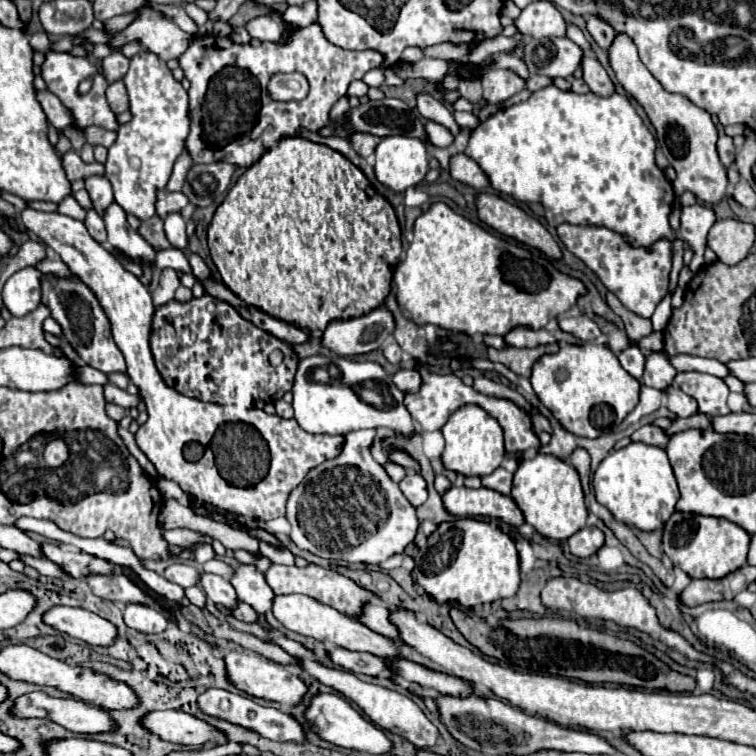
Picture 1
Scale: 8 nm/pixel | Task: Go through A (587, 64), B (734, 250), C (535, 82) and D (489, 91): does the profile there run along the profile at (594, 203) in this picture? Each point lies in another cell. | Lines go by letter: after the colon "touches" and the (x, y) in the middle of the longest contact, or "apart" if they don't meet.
A: touches (600, 95)
B: apart
C: touches (542, 88)
D: touches (490, 115)

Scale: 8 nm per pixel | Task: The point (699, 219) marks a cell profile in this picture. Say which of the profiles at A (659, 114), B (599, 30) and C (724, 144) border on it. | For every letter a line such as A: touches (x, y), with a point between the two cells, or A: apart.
A: touches (705, 204)
B: apart
C: apart

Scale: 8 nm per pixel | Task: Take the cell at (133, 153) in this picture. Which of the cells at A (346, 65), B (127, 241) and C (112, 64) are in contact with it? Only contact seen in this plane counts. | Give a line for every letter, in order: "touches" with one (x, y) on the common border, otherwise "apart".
A: touches (189, 120)
B: touches (121, 207)
C: touches (127, 70)

